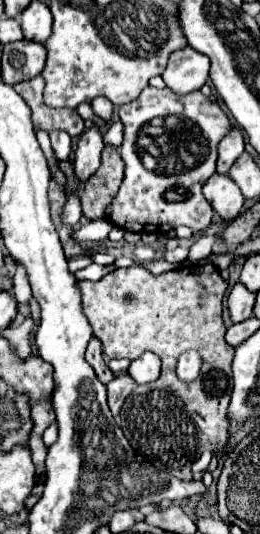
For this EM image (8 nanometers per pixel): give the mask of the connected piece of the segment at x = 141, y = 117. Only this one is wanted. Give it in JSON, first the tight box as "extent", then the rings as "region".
{"extent":[108,86,230,234],"region":[[[146,86],[136,100],[120,106],[120,120],[124,124],[124,142],[120,146],[120,154],[126,164],[126,170],[118,194],[108,208],[108,220],[114,226],[130,232],[166,234],[178,226],[188,226],[194,232],[206,230],[214,210],[206,202],[202,186],[216,172],[216,146],[230,130],[230,120],[220,110],[220,106],[208,102],[208,98],[200,90],[190,92],[186,96],[178,96],[170,92],[170,88],[158,90]]]}

